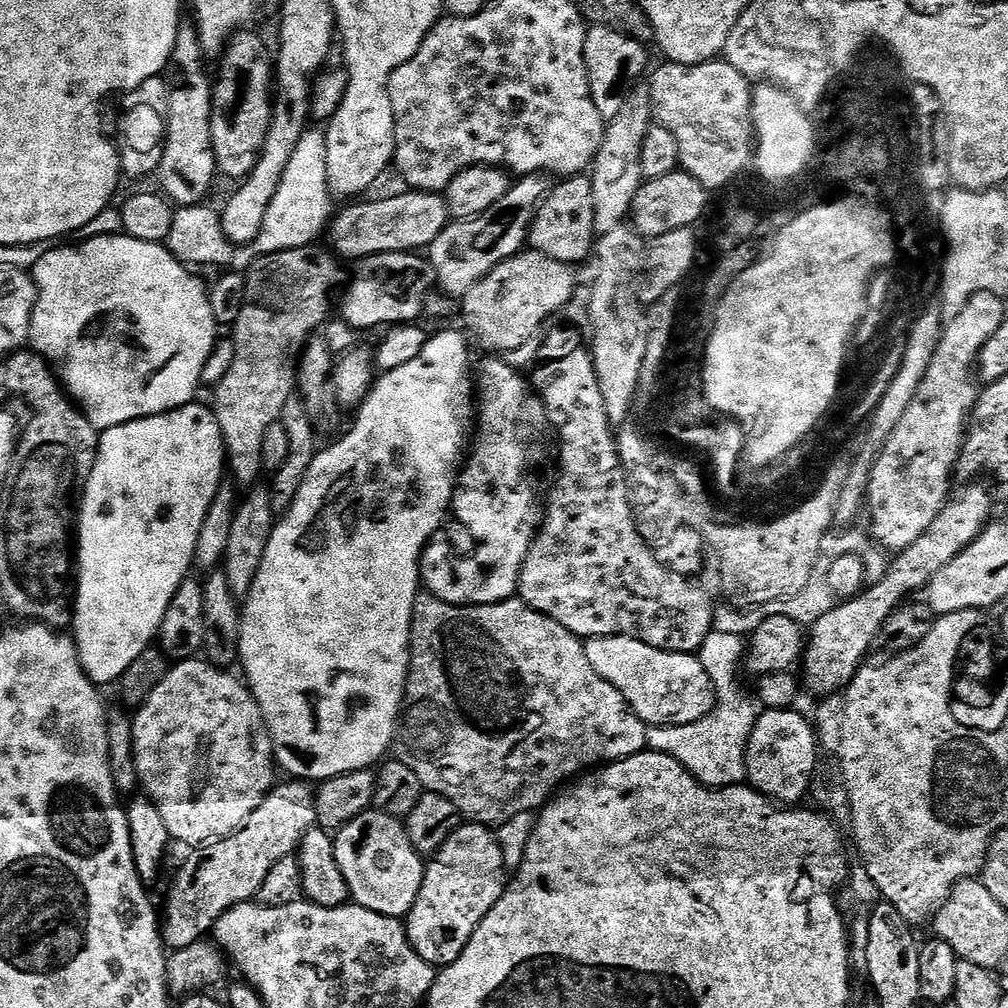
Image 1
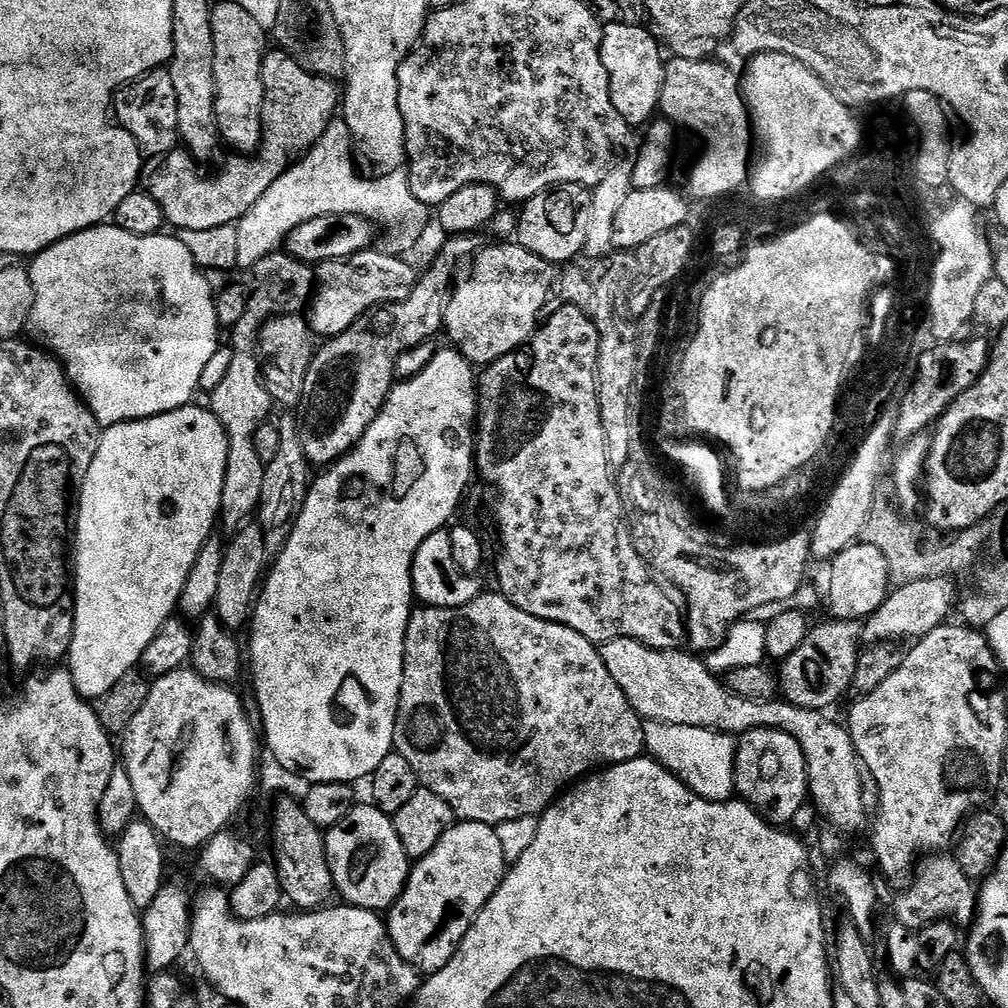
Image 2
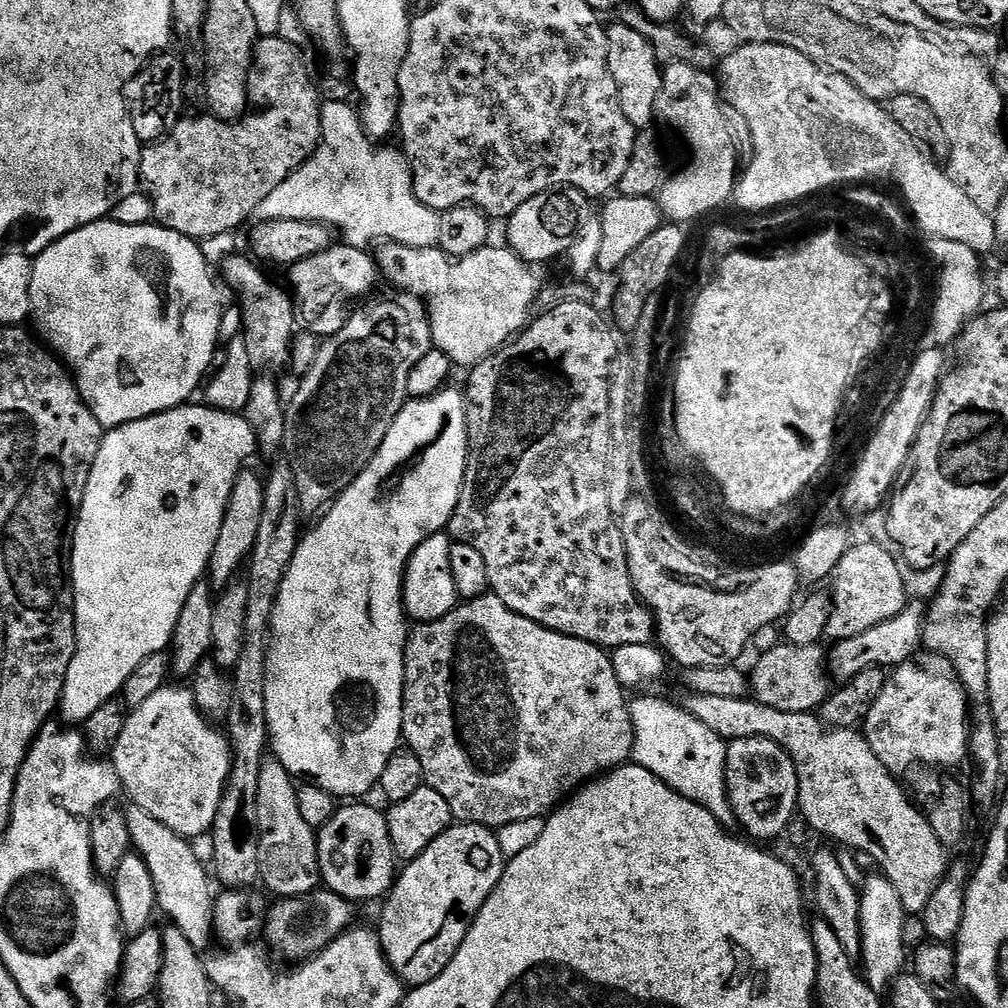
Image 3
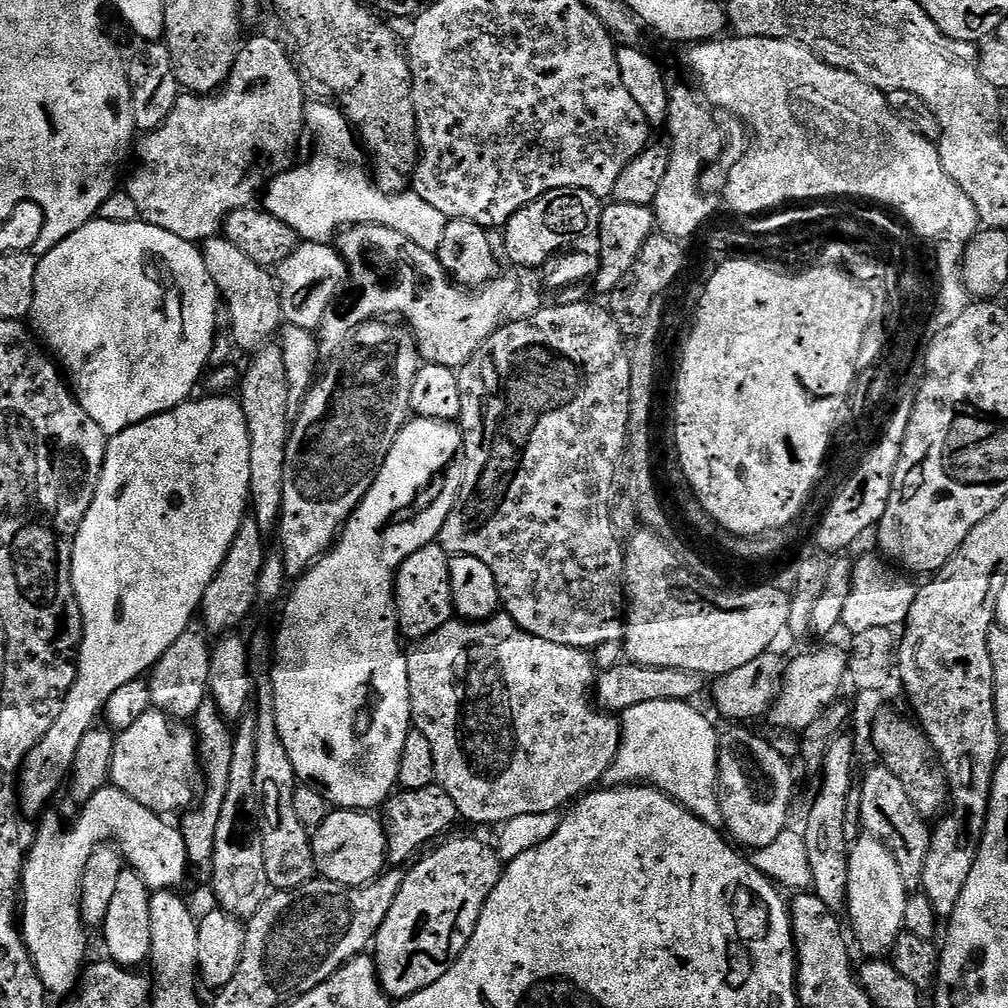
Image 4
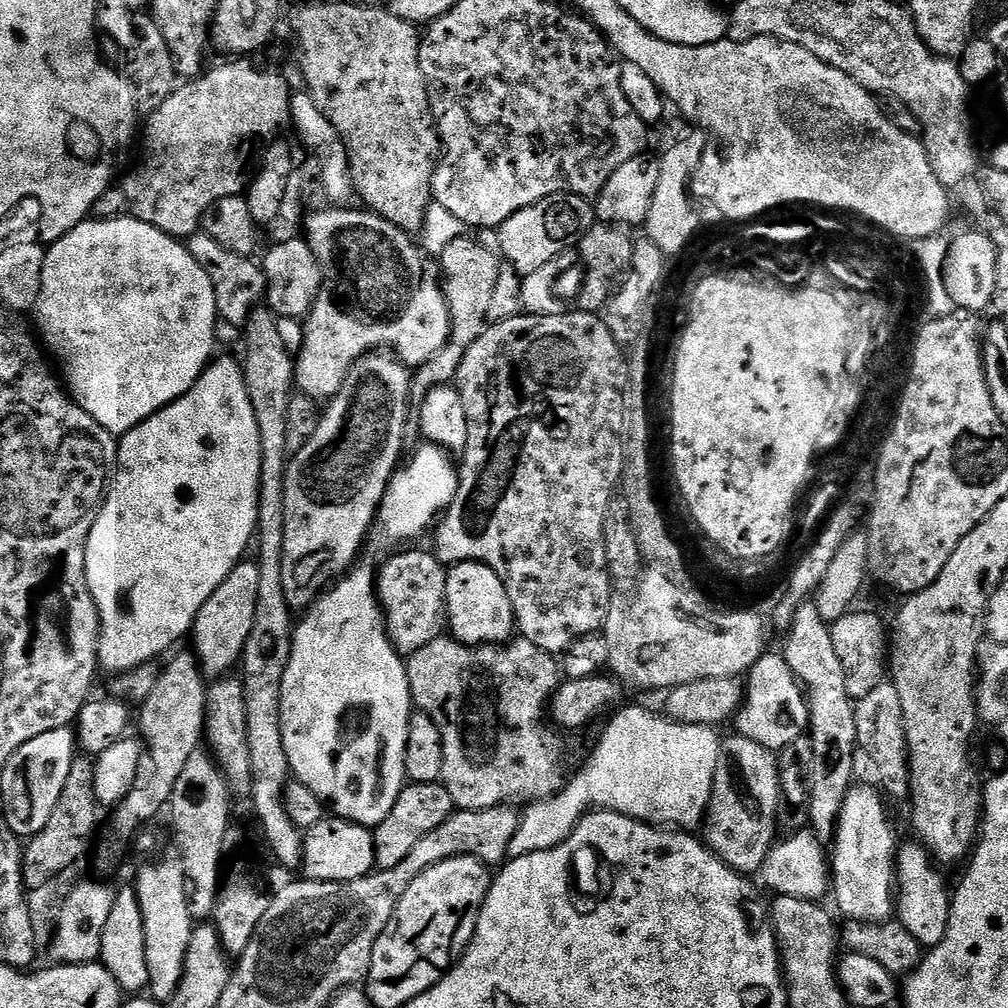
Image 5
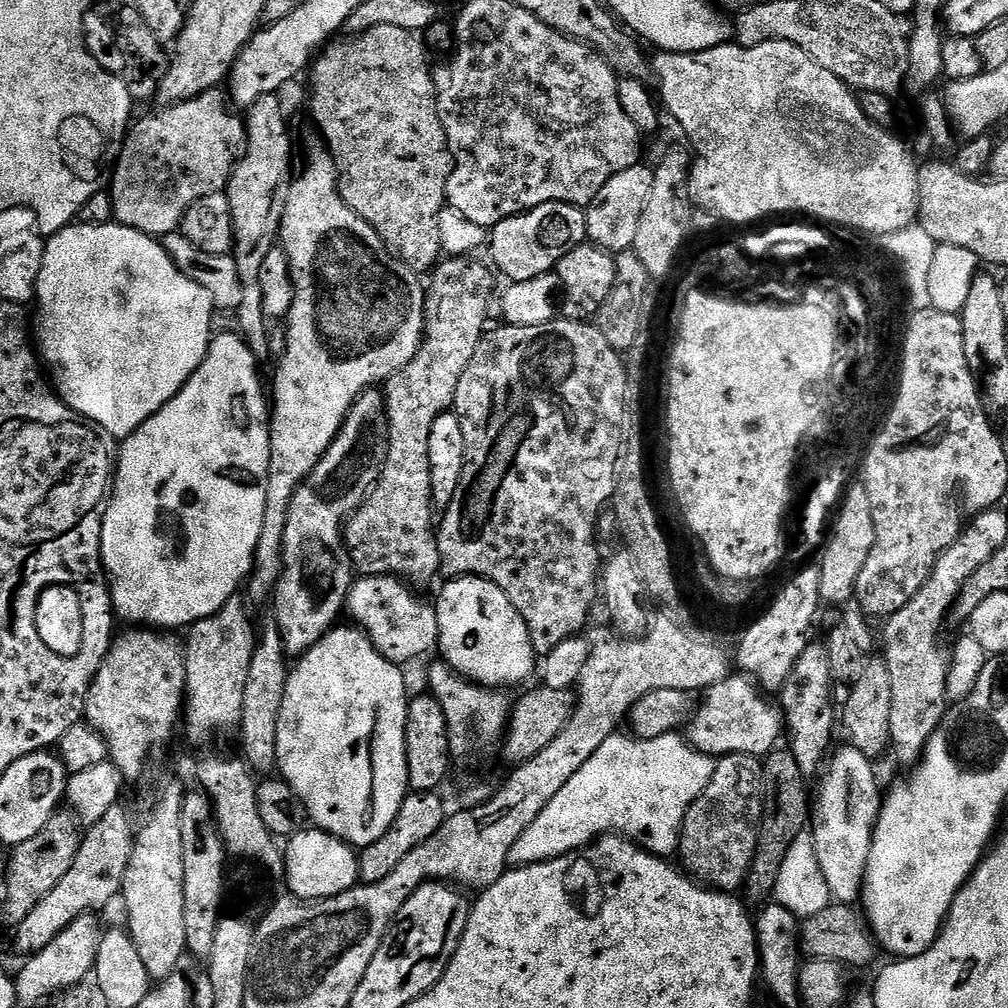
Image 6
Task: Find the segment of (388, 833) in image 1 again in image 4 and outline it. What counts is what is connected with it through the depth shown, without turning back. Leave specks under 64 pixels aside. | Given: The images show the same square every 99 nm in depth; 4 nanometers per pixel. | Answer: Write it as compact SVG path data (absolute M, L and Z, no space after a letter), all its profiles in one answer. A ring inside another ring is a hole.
M332 810L329 811L326 822L311 833L312 849L317 873L330 882L338 882L342 886L360 888L363 884L371 884L377 876L385 871L388 859L388 847L384 837L384 826L375 815L364 810Z

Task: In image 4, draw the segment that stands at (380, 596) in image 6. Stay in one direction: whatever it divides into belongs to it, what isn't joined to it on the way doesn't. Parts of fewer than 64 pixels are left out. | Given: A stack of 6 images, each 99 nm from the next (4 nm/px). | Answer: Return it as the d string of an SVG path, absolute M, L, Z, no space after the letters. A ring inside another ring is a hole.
M439 543L427 544L422 550L410 554L406 562L394 574L396 578L396 617L400 623L400 635L405 641L425 640L434 630L446 626L454 619L452 607L452 587L450 586L450 557L446 549Z

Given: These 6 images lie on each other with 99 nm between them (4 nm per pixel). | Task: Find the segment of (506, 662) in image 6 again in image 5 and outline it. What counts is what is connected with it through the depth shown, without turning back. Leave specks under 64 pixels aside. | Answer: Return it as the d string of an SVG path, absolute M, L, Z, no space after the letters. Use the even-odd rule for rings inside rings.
M478 562L453 564L447 569L446 624L451 635L460 644L505 645L513 639L516 619L510 606L510 594L502 586L502 578L490 566Z

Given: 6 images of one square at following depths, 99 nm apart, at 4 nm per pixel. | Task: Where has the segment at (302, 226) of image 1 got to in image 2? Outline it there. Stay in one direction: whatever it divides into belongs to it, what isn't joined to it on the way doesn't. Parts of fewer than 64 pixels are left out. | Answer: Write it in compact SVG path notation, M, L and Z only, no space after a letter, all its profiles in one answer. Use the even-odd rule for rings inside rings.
M334 118L311 151L280 175L266 194L237 221L237 267L244 269L244 272L251 271L262 258L277 251L287 241L289 234L306 221L344 214L364 217L386 228L385 234L383 232L377 241L377 251L391 256L409 255L408 252L417 246L424 234L427 205L414 198L405 169L366 179L355 175L352 156L348 127L342 118Z

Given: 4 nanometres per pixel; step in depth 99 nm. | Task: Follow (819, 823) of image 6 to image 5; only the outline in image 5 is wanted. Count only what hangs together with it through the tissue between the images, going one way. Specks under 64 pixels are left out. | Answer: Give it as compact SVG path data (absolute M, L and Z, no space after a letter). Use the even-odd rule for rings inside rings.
M860 782L853 783L849 788L836 823L836 835L830 845L831 895L836 895L836 904L840 907L844 918L860 920L864 924L878 924L887 921L891 917L888 916L891 912L893 915L894 881L898 876L896 867L898 843L896 844L896 836L892 833L892 824L888 821L888 812L884 809L885 797L875 787L873 788Z

